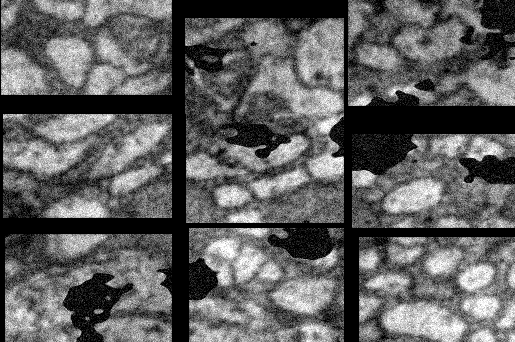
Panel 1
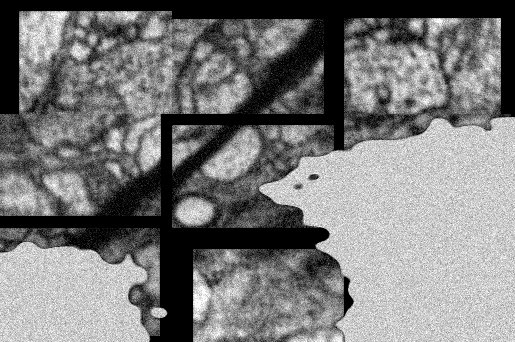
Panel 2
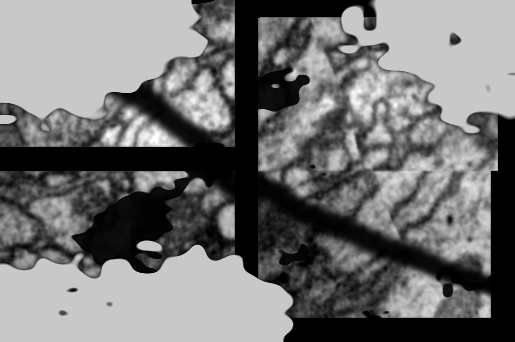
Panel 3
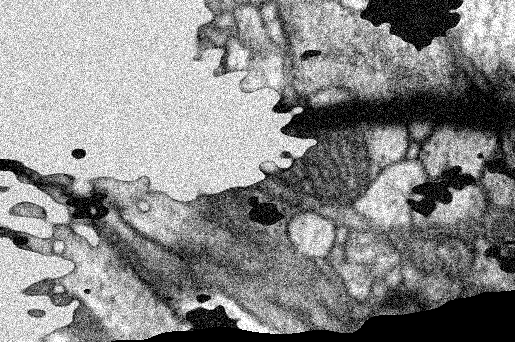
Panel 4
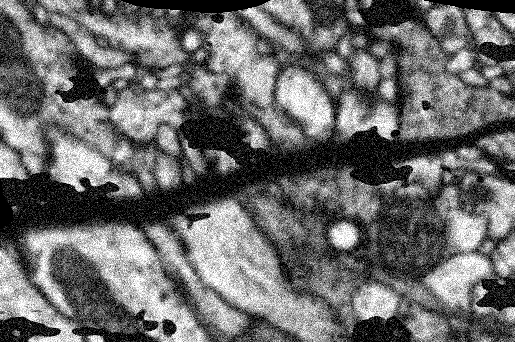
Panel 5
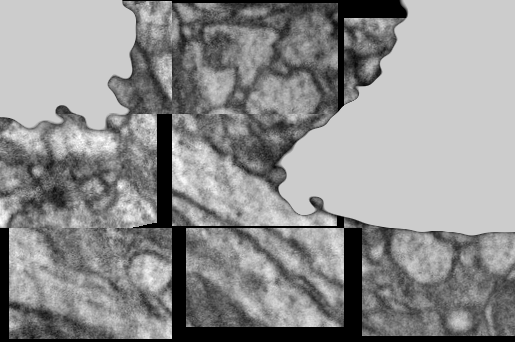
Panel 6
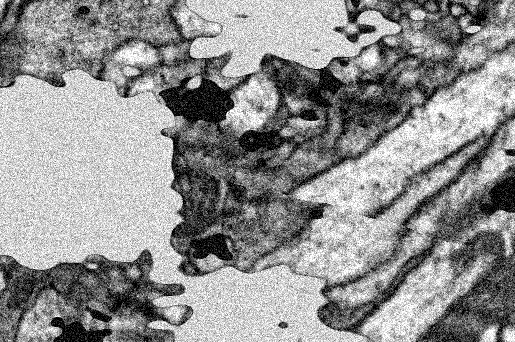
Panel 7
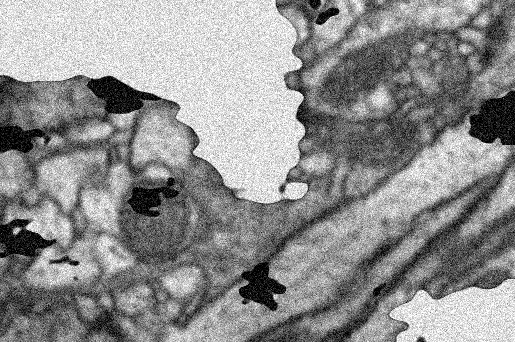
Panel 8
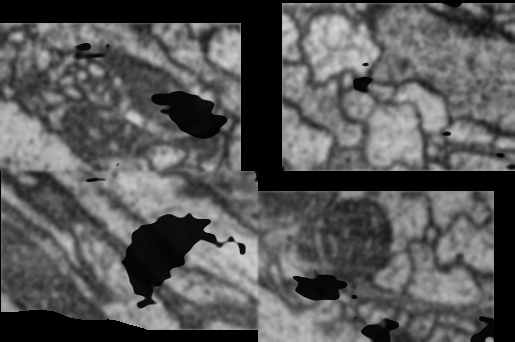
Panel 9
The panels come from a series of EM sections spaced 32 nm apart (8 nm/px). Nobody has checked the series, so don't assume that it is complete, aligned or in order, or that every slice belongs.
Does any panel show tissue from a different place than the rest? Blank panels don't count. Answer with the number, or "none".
1

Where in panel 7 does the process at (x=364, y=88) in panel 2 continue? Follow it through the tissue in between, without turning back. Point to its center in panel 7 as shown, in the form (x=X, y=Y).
(x=430, y=42)

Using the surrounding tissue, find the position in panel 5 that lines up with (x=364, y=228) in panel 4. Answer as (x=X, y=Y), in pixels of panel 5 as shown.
(x=426, y=307)

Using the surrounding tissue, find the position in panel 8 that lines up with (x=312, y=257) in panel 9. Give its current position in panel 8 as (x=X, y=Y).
(x=196, y=238)

